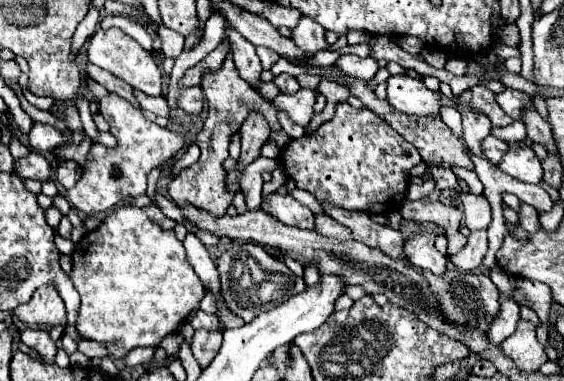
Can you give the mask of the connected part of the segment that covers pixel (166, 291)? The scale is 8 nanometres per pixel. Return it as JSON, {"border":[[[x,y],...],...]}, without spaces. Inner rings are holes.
{"border":[[[123,204],[113,210],[103,224],[87,232],[73,252],[73,270],[71,280],[81,294],[81,308],[77,318],[77,332],[83,338],[105,342],[111,356],[123,358],[131,348],[137,346],[159,346],[159,342],[179,330],[179,326],[199,310],[199,304],[205,296],[205,286],[191,270],[181,240],[175,238],[173,230],[163,230],[153,224],[141,208]]]}

